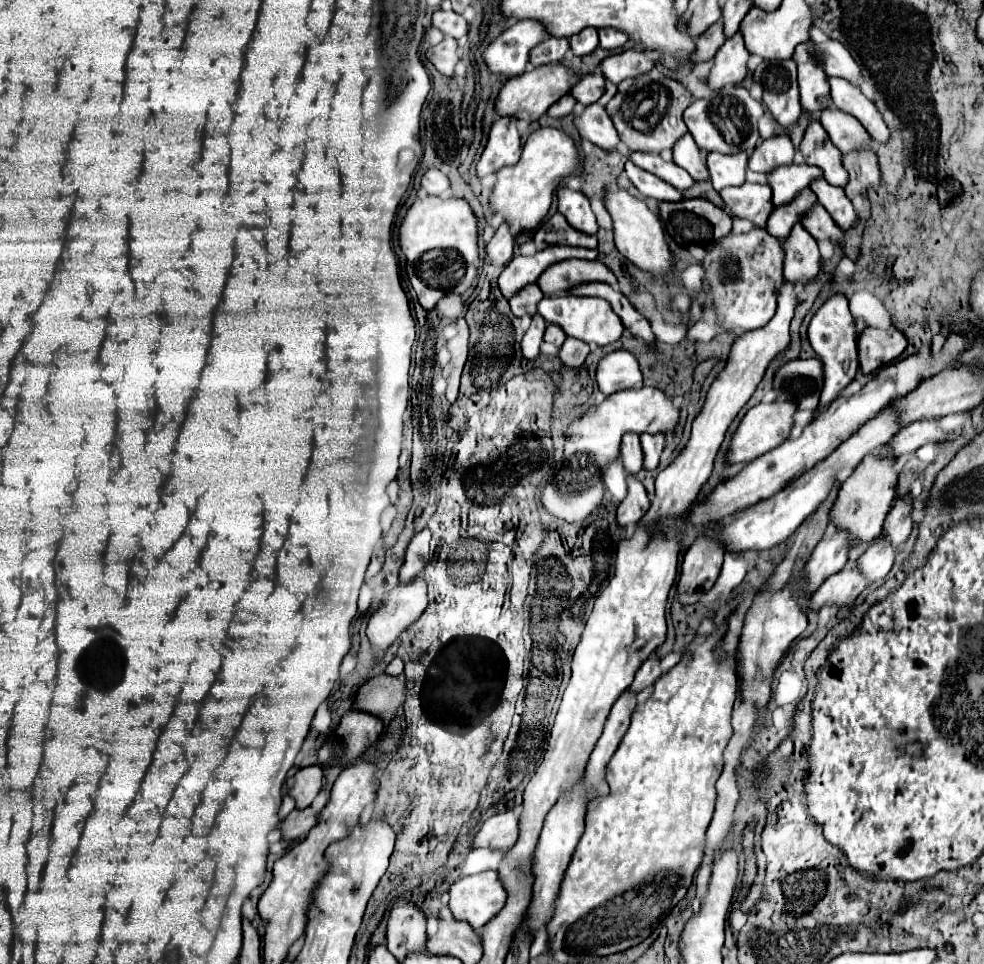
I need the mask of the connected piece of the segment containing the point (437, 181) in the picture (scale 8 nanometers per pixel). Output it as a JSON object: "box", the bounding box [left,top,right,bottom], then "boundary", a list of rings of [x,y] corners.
{"box":[421,169,449,195],"boundary":[[[429,169],[421,179],[421,187],[429,195],[443,195],[449,189],[449,179],[439,169]]]}

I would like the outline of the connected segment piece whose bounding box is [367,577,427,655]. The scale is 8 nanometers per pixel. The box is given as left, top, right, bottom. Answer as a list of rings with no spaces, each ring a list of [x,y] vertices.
[[[423,577],[409,585],[399,583],[383,601],[383,607],[371,615],[367,637],[373,649],[383,655],[385,649],[413,623],[427,607],[427,587]]]

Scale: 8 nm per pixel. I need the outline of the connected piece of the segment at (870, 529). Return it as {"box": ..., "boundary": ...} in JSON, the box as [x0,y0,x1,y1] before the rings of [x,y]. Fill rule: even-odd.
{"box":[831,451,897,541],"boundary":[[[881,451],[869,453],[863,457],[863,461],[855,467],[855,471],[841,483],[839,497],[833,505],[831,519],[839,529],[847,529],[851,533],[851,539],[857,541],[873,541],[881,535],[883,521],[897,497],[897,477],[895,471],[897,457],[885,455]]]}

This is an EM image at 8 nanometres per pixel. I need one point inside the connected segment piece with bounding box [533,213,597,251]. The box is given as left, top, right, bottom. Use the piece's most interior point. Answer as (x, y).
(556, 231)

